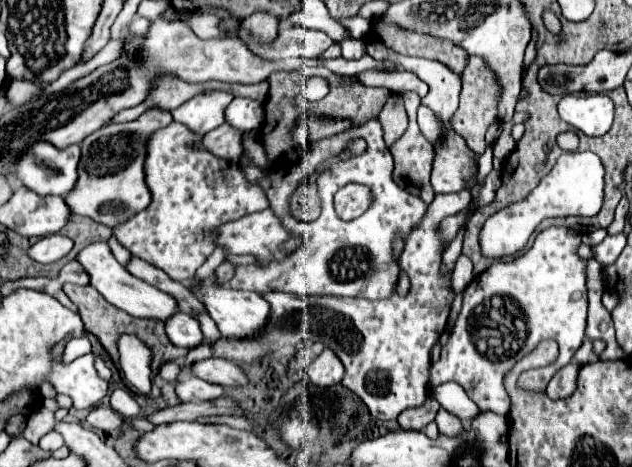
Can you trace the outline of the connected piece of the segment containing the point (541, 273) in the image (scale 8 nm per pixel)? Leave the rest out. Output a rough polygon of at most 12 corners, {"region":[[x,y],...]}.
{"region":[[547,227],[495,261],[463,309],[429,385],[455,381],[507,415],[505,375],[559,345],[545,389],[585,337],[587,259],[573,227]]}

